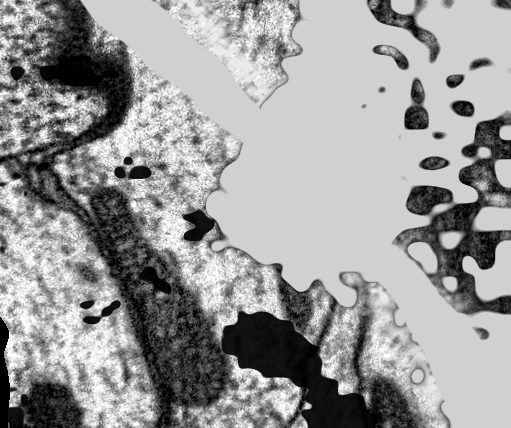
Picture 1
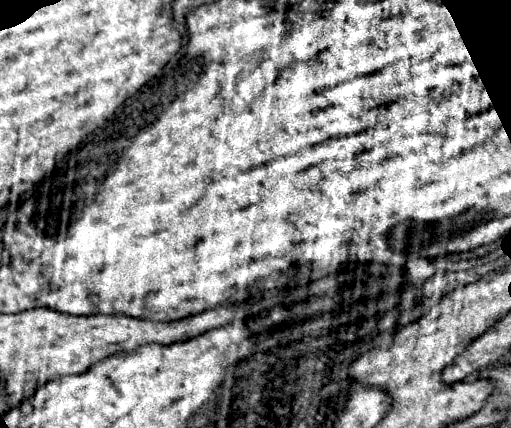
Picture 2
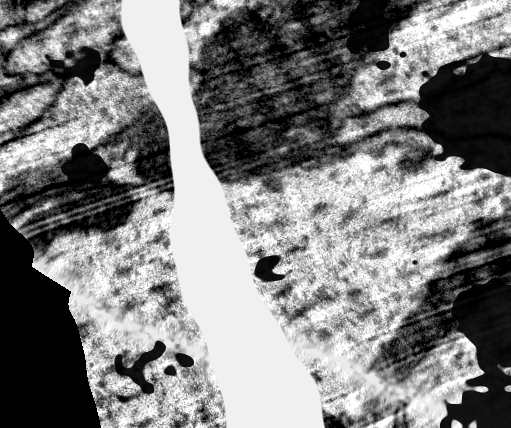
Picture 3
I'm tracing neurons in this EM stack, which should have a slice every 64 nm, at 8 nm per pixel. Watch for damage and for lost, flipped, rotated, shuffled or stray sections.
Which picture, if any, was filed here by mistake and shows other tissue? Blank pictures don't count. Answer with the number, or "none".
none

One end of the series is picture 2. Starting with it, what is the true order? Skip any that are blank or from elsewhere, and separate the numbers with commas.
2, 3, 1

